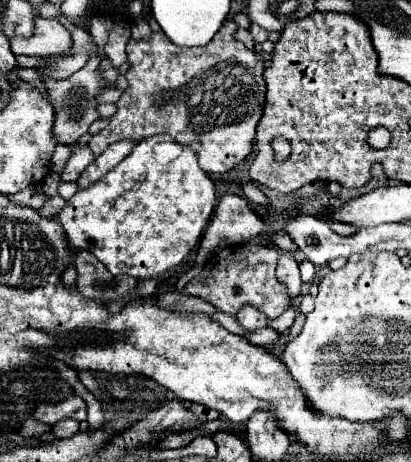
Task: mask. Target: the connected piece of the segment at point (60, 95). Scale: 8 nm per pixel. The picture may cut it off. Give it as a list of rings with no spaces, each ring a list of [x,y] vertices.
[[[92,57],[84,69],[80,69],[80,73],[74,73],[72,77],[64,79],[64,81],[48,81],[44,79],[46,83],[46,89],[52,97],[52,105],[54,105],[54,111],[56,111],[56,121],[54,121],[54,135],[56,135],[56,141],[58,143],[74,143],[78,141],[82,135],[88,133],[88,127],[98,119],[98,113],[96,113],[96,103],[94,103],[94,95],[100,93],[106,85],[106,81],[96,73],[98,69],[98,63],[100,63],[100,57]]]

